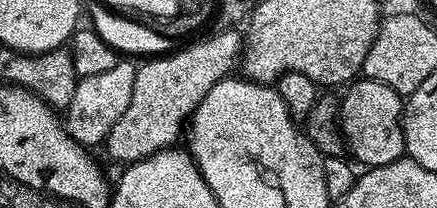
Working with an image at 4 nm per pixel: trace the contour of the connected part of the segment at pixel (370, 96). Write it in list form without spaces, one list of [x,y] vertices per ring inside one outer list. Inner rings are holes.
[[[357,78],[347,85],[348,93],[340,100],[340,127],[344,129],[347,151],[352,152],[351,159],[357,165],[377,168],[386,166],[390,162],[401,159],[405,155],[404,146],[404,105],[405,101],[397,92],[390,90],[390,86],[377,80]]]

